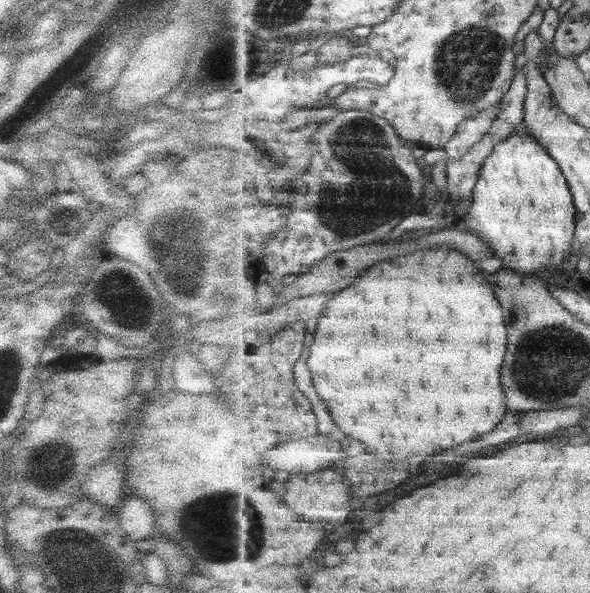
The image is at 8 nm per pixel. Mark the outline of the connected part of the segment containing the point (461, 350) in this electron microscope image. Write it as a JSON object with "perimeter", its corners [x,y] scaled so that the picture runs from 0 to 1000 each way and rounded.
{"perimeter":[[[754,415],[747,422],[741,418],[741,425],[737,422],[707,425],[686,435],[669,435],[669,438],[654,440],[653,445],[632,449],[632,455],[622,459],[622,465],[608,469],[612,472],[608,479],[602,476],[595,486],[585,486],[571,494],[571,499],[564,499],[564,506],[554,509],[551,530],[544,533],[539,545],[541,556],[534,558],[537,567],[532,562],[534,590],[524,604],[524,621],[534,634],[534,654],[551,675],[551,681],[558,685],[566,712],[571,712],[580,727],[588,735],[615,745],[622,759],[642,769],[646,776],[683,776],[683,772],[703,772],[703,769],[727,772],[727,769],[751,766],[788,745],[812,742],[819,732],[836,728],[863,695],[859,663],[849,644],[849,624],[856,614],[856,600],[863,594],[859,590],[864,580],[863,543],[858,540],[851,509],[846,509],[836,489],[836,481],[822,472],[822,462],[805,449],[810,449],[810,444]]]}

